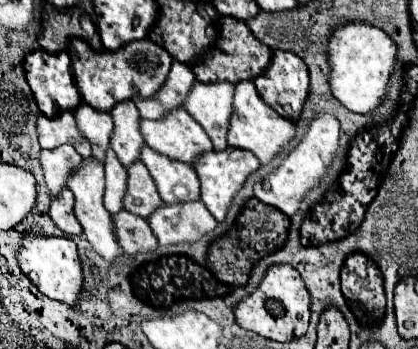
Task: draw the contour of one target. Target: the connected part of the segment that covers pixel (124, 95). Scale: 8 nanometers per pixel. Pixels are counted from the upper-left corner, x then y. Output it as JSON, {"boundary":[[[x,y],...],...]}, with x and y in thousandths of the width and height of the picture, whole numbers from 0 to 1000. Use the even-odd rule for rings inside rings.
{"boundary":[[[172,112],[163,158],[172,158],[172,203],[196,284],[230,318],[254,324],[268,318],[273,301],[282,301],[287,289],[316,284],[325,272],[368,278],[388,255],[411,192],[411,163],[402,158],[402,146],[392,146],[359,112],[311,123],[306,135],[292,135],[282,152],[244,146],[239,158],[230,158],[196,112]]]}

